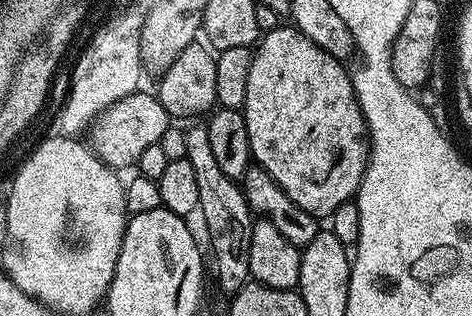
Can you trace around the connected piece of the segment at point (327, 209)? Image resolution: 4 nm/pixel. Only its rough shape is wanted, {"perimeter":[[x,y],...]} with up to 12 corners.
{"perimeter":[[292,26],[247,74],[254,161],[304,212],[353,200],[365,115]]}

